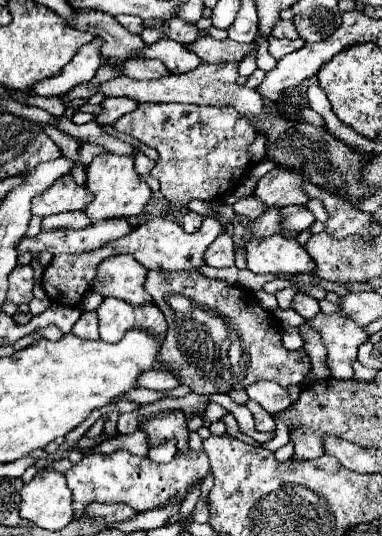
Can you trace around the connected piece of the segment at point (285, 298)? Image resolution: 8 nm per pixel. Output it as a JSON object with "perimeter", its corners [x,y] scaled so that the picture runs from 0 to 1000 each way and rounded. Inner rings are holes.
{"perimeter":[[[751,534],[741,541],[725,541],[720,556],[725,556],[725,563],[730,563],[736,575],[762,575],[762,560],[767,560],[772,549],[777,549],[777,537],[772,534]]]}

